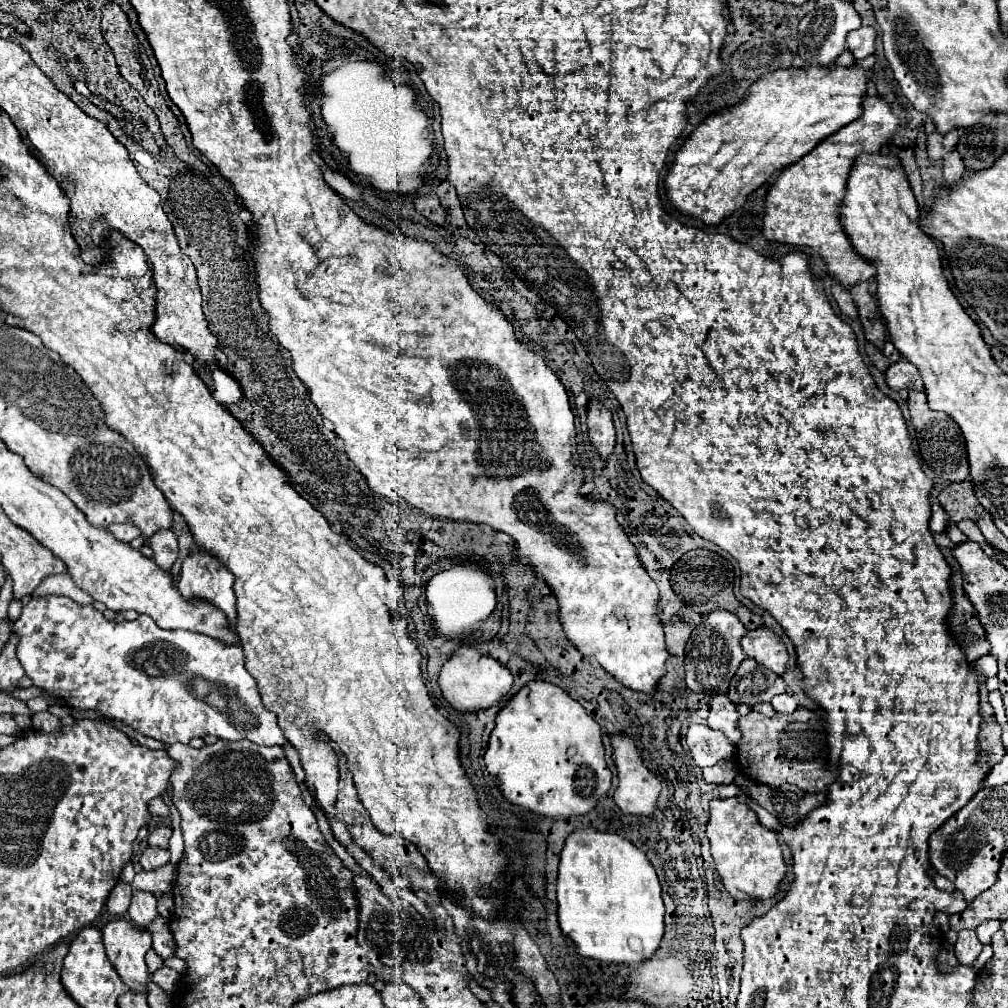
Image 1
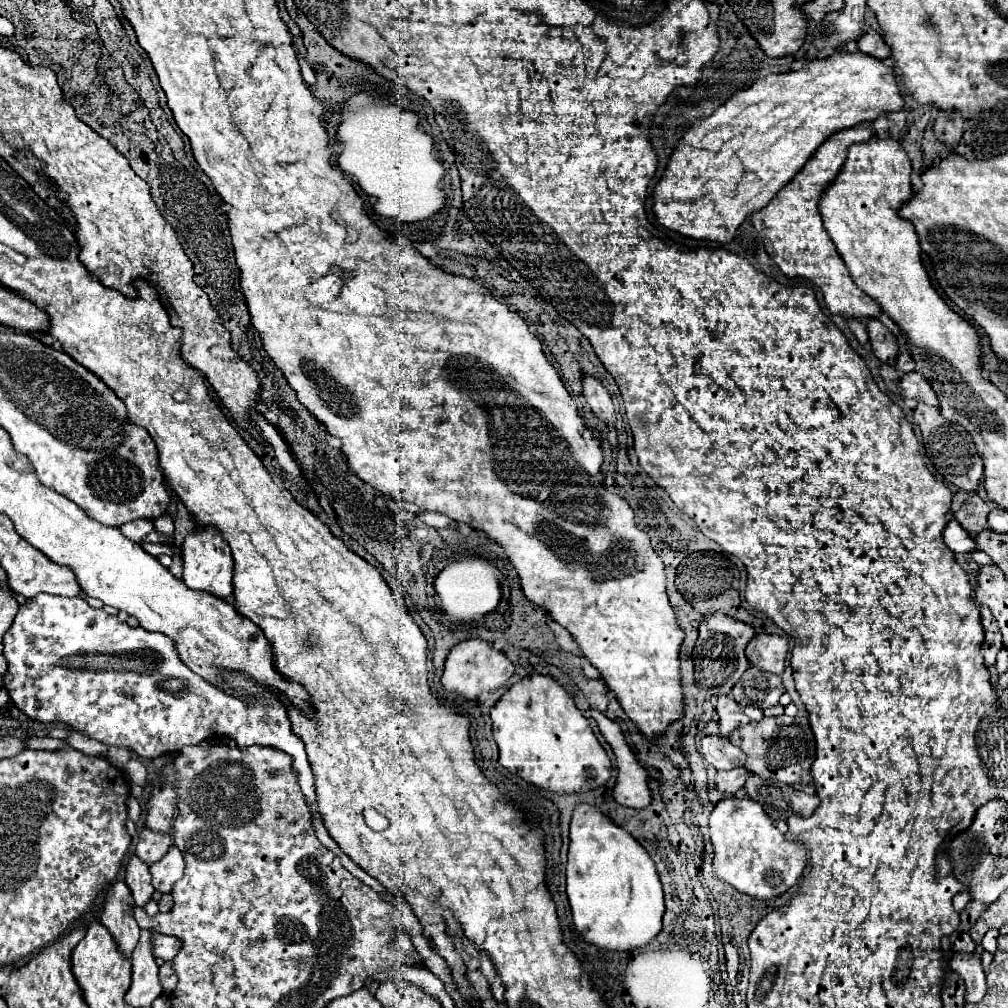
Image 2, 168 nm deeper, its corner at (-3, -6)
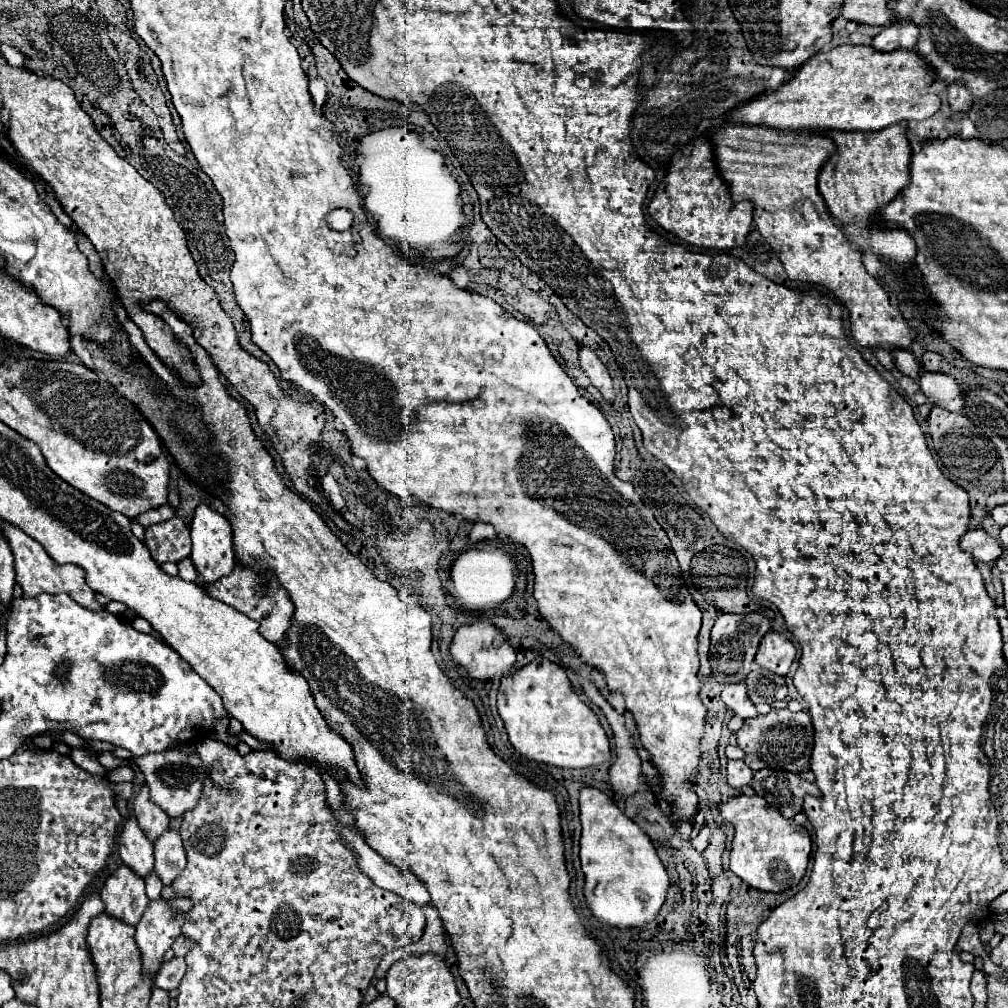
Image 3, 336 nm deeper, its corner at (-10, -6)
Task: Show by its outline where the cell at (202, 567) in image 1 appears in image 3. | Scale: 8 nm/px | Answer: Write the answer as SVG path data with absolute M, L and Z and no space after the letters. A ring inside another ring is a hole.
M199 505L195 509L193 521L191 521L191 561L199 573L199 579L203 583L215 583L215 579L227 577L235 569L235 551L233 551L233 535L231 535L231 525L225 515L213 511L209 505Z

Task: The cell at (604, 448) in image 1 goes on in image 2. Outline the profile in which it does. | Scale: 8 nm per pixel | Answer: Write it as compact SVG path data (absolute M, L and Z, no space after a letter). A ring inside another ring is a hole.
M584 375L582 385L584 385L584 397L588 399L598 419L602 419L604 423L614 423L614 405L612 405L610 393L606 391L606 387L592 375Z

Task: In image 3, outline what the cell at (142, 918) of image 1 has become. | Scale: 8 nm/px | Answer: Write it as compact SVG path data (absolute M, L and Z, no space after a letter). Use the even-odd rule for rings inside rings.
M135 817L125 821L121 827L119 855L121 861L143 879L153 871L153 843L143 835Z

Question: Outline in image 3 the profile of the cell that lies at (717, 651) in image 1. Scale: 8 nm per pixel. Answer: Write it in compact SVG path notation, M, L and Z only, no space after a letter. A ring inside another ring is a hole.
M723 613L723 615L719 615L715 619L715 625L711 631L711 649L709 649L711 679L717 683L723 683L723 685L741 683L747 677L747 673L751 671L751 663L757 653L757 645L769 629L771 629L769 619L759 613L749 613L749 615Z

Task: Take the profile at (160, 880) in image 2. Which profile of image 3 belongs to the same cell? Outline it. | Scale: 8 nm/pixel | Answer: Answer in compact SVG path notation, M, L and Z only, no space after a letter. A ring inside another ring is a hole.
M167 831L155 841L155 873L163 885L171 885L185 867L185 849L177 831Z

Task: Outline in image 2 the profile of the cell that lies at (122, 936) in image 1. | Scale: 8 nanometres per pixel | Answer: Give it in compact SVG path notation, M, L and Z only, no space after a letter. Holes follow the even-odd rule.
M118 879L112 881L112 885L106 891L106 901L102 907L100 921L108 927L108 931L118 943L118 949L126 957L132 957L132 951L140 937L140 927L132 917L132 907L134 899L128 885Z

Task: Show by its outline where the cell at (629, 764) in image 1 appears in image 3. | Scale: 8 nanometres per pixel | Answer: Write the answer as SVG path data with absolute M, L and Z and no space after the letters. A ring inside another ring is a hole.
M583 681L583 691L585 691L587 699L593 701L605 713L605 717L611 725L611 731L613 731L617 759L609 769L611 785L619 795L631 797L641 789L641 775L643 773L641 773L641 759L631 745L629 731L625 729L625 719L601 697L601 693L593 681Z

